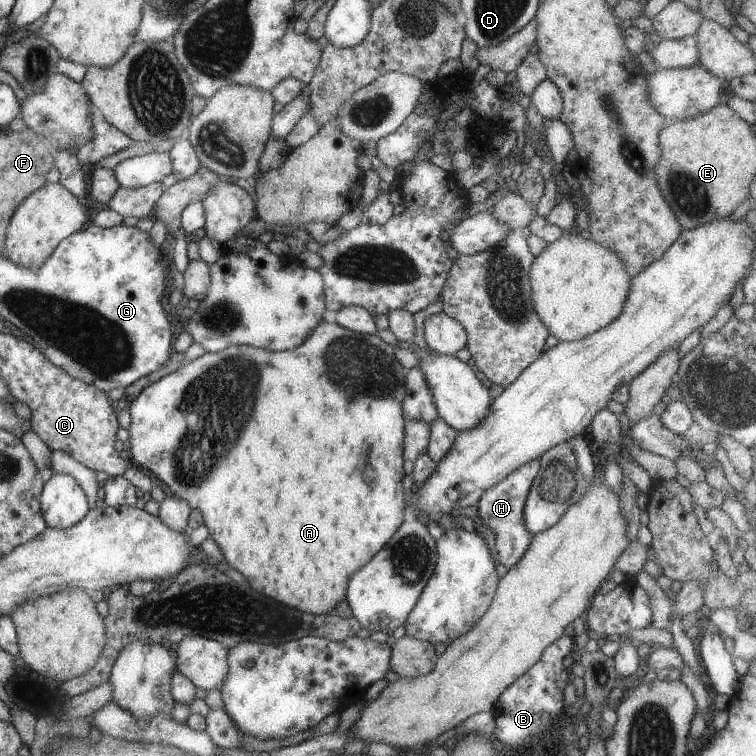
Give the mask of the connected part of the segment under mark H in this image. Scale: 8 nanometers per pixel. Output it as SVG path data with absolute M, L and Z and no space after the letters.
M538 459L519 465L519 468L504 476L498 483L492 484L486 492L483 491L475 504L480 520L493 533L498 564L502 564L506 569L513 567L523 556L533 536L525 528L522 512L527 493L539 467Z

